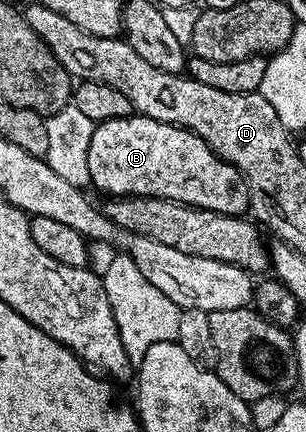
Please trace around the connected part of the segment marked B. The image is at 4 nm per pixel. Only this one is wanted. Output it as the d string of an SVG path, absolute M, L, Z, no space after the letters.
M132 113L94 124L88 163L90 186L104 191L107 197L144 195L172 199L236 217L242 216L251 205L251 195L237 168L213 153L192 131L153 121L148 115Z

